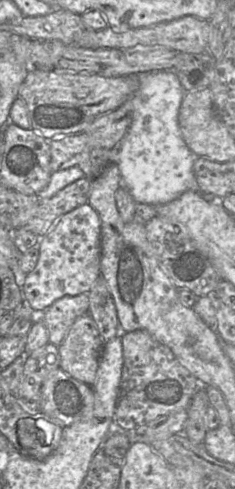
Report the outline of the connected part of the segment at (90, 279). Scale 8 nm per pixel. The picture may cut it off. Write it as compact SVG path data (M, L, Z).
M88 204L64 214L38 243L39 260L36 267L23 276L22 293L27 306L42 314L56 300L65 296L88 294L100 278L101 221Z

